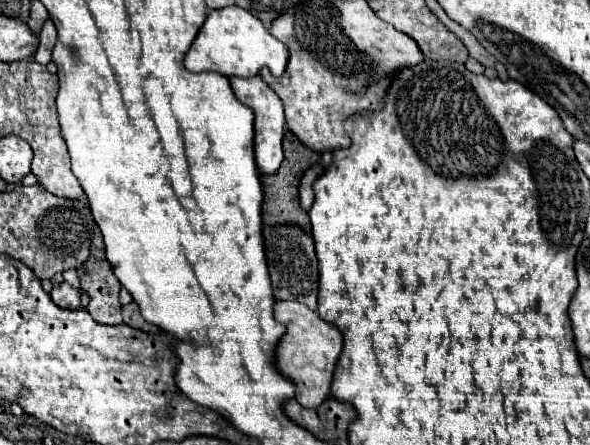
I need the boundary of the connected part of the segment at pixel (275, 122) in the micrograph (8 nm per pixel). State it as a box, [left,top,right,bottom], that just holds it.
[230,76,284,174]

